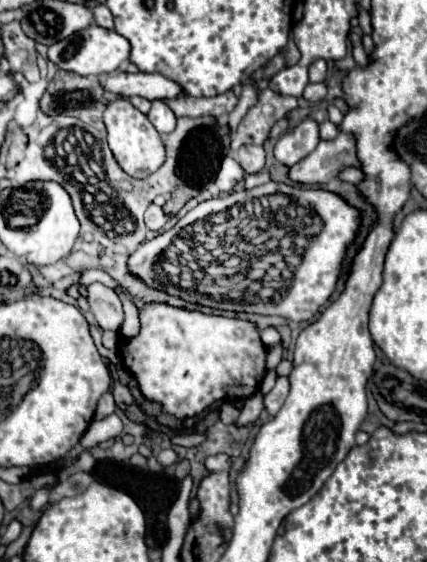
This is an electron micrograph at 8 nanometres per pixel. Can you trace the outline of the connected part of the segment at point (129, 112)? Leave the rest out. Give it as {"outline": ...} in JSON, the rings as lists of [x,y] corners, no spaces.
{"outline":[[[116,99],[108,103],[104,111],[104,123],[108,131],[108,145],[118,161],[118,165],[136,179],[146,179],[154,171],[158,171],[166,159],[166,149],[160,139],[160,133],[154,129],[150,119],[140,113],[128,99]]]}

